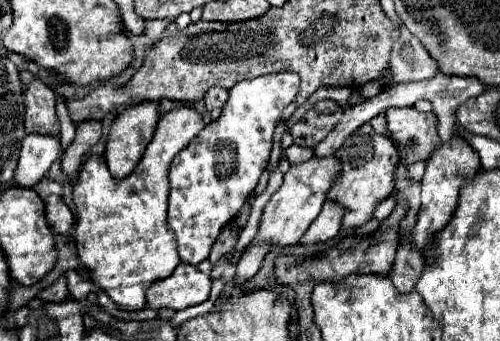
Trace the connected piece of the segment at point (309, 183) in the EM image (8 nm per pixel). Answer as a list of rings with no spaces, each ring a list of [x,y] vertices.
[[[335,157],[309,159],[307,163],[293,165],[285,173],[285,181],[283,181],[281,189],[271,195],[269,203],[263,209],[261,223],[259,223],[259,233],[249,243],[249,247],[245,249],[241,261],[237,263],[237,269],[235,269],[235,285],[237,287],[241,287],[243,283],[247,283],[249,279],[253,279],[257,275],[265,255],[273,247],[289,247],[289,245],[299,243],[299,239],[303,237],[303,233],[307,231],[311,221],[317,219],[317,215],[319,215],[319,211],[321,211],[321,207],[327,199],[327,191],[331,189],[331,185],[335,183],[335,179],[339,175],[341,175],[341,163]]]

